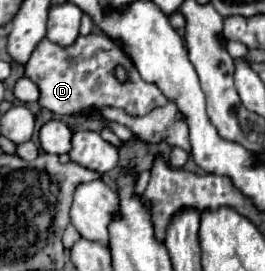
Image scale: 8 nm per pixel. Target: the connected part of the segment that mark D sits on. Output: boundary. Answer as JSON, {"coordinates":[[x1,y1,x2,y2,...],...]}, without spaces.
{"coordinates":[[96,33,78,37,74,45,66,49,42,39,26,63,26,77,40,87,40,105,56,115,86,113,90,107,120,107,130,115,140,117,150,113,154,107,168,103,156,85,140,79,134,65,130,65,130,69,134,69,134,81,126,81,126,85,114,81,114,65,118,65,118,61,122,61,122,57,106,45,106,37,98,37]]}

